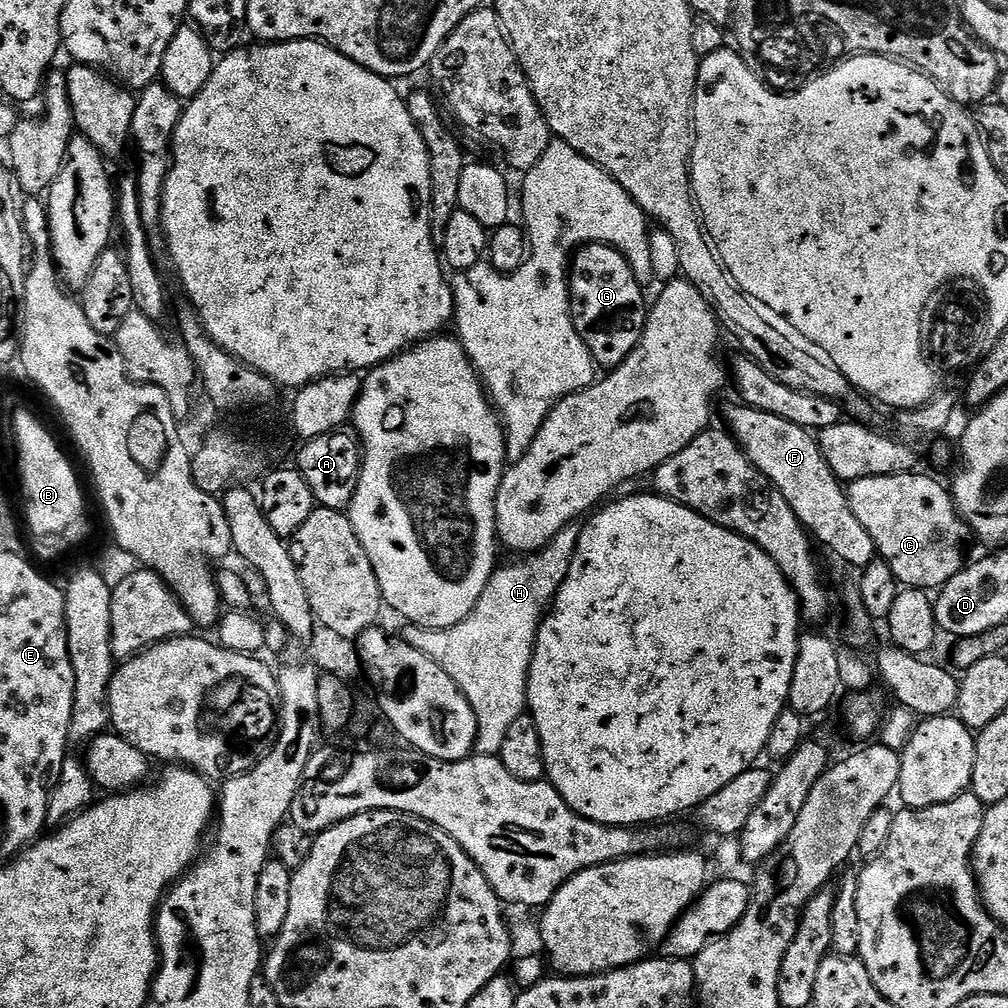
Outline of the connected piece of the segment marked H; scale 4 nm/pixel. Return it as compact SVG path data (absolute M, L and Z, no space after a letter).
M579 523L567 524L542 551L517 559L517 564L501 563L461 624L449 628L423 628L411 622L403 625L403 640L438 662L470 702L478 722L475 751L481 756L499 756L510 726L525 715L536 635L570 570L580 530Z

